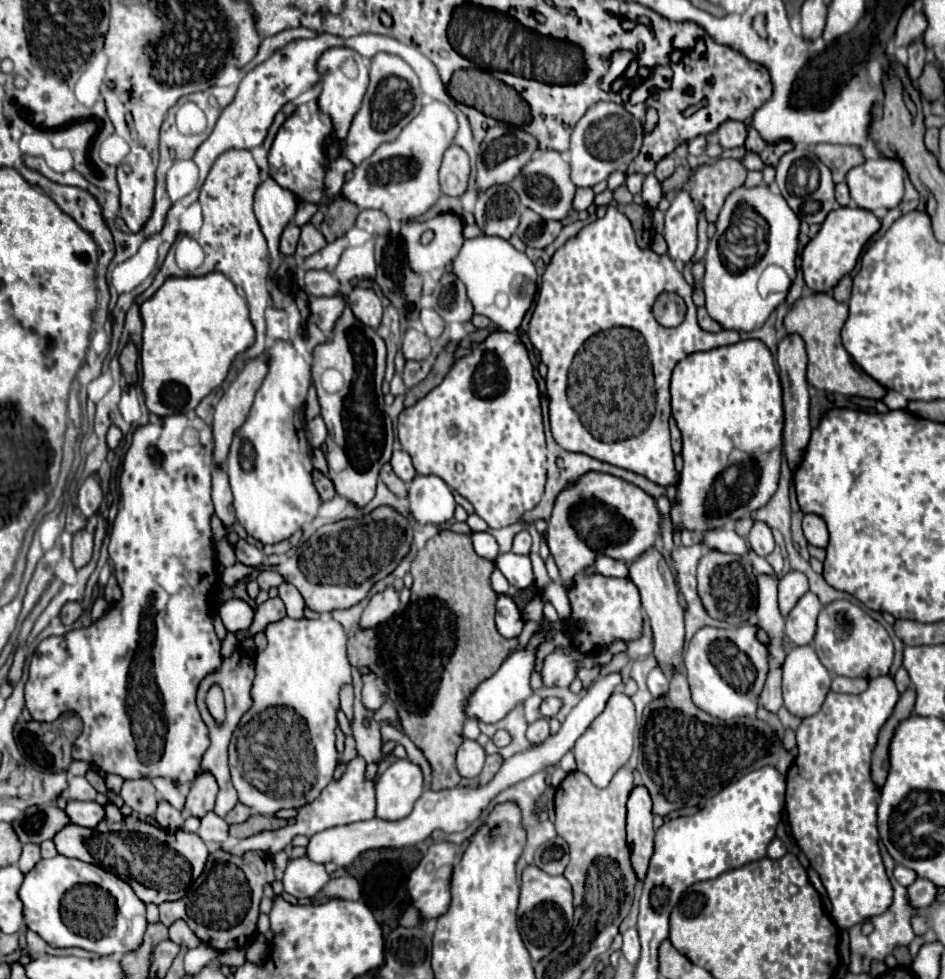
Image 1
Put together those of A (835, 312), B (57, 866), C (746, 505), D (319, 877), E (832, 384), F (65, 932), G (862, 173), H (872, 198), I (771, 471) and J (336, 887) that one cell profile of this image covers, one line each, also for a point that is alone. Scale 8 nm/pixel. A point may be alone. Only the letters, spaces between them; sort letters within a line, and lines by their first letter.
A E
B F
C I
D
G H
J

